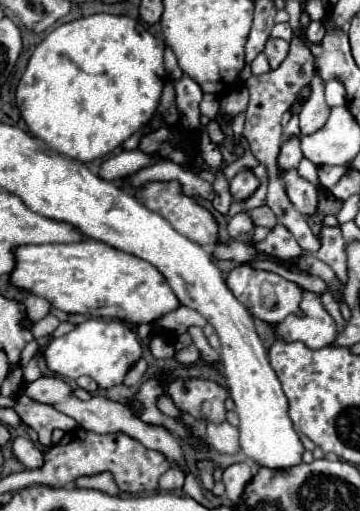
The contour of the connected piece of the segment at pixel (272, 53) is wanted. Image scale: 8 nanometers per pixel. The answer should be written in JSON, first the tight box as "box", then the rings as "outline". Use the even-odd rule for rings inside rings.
{"box":[263,37,289,69],"outline":[[[269,37],[269,39],[267,39],[263,53],[267,55],[271,69],[273,69],[273,67],[279,67],[281,59],[285,59],[285,51],[287,51],[287,49],[289,49],[289,43],[287,43],[285,39],[275,39],[275,37]]]}

